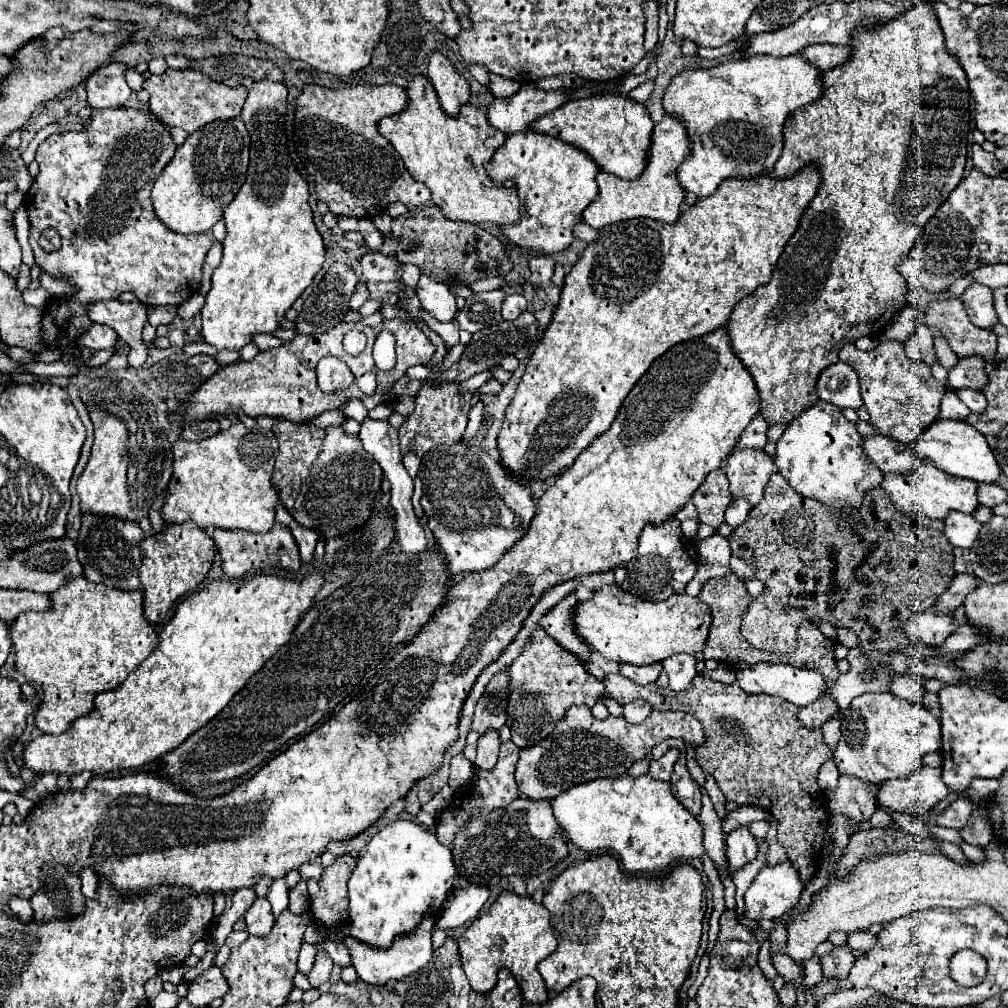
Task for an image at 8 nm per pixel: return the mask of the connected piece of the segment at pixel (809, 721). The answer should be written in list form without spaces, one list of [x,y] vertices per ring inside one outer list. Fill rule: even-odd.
[[[822,693],[820,699],[810,703],[810,705],[806,705],[806,707],[800,707],[796,717],[806,729],[818,729],[818,725],[828,721],[830,715],[834,715],[836,711],[838,711],[838,705],[832,699],[832,695]]]

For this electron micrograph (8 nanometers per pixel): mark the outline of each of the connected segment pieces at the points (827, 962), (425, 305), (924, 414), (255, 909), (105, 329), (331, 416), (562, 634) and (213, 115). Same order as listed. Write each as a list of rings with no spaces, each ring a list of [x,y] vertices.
[[[848,943],[834,947],[828,955],[822,957],[822,971],[824,977],[838,977],[838,979],[846,979],[852,965],[854,965],[856,957],[854,951]]]
[[[422,275],[416,285],[416,293],[418,293],[422,309],[426,313],[430,313],[436,321],[446,323],[456,317],[456,313],[458,313],[456,301],[454,301],[454,295],[448,285]]]
[[[888,339],[888,341],[878,343],[878,347],[872,349],[872,351],[860,351],[860,349],[856,349],[854,343],[846,343],[840,349],[840,361],[852,365],[858,371],[862,399],[864,399],[864,405],[866,405],[866,409],[870,413],[870,425],[876,427],[880,435],[886,435],[886,437],[890,437],[894,441],[900,441],[900,443],[914,443],[914,441],[918,441],[922,437],[924,429],[930,427],[936,421],[936,417],[940,413],[940,399],[946,393],[946,385],[938,383],[932,377],[930,367],[926,363],[912,361],[904,351],[902,341]]]
[[[256,899],[246,913],[246,931],[250,935],[266,935],[274,925],[274,915],[268,899]]]
[[[92,325],[80,339],[80,345],[90,347],[94,351],[102,351],[102,349],[112,349],[118,341],[118,333],[114,333],[114,329],[110,329],[108,325]]]
[[[324,411],[324,413],[320,413],[318,417],[312,417],[312,419],[308,419],[308,421],[304,421],[306,425],[316,425],[316,427],[328,427],[328,425],[340,425],[342,423],[342,419],[344,419],[344,415],[342,413],[338,413],[338,411]]]
[[[568,593],[556,607],[552,607],[546,615],[540,617],[540,627],[570,653],[588,659],[590,649],[582,645],[580,637],[574,633],[574,623],[570,623],[570,613],[574,611],[576,603],[578,603],[576,595]]]
[[[166,69],[162,75],[152,75],[148,81],[144,81],[144,89],[150,93],[148,101],[150,115],[162,121],[166,127],[180,127],[188,133],[194,133],[198,127],[216,119],[240,117],[242,105],[248,95],[248,91],[242,85],[230,89],[194,69],[184,69],[184,71]]]

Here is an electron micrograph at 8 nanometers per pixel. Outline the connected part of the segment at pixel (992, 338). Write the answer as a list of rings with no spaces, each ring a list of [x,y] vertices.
[[[948,299],[940,303],[930,303],[930,307],[922,311],[922,315],[924,323],[932,331],[940,331],[948,339],[952,351],[958,357],[980,355],[986,361],[994,361],[996,335],[970,325],[964,307],[960,307],[960,301]]]

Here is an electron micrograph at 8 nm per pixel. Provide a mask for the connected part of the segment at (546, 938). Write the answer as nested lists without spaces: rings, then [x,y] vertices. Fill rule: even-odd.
[[[502,891],[486,913],[480,913],[474,923],[458,939],[462,967],[474,991],[488,993],[496,985],[496,973],[506,967],[514,973],[522,995],[528,1003],[546,1003],[548,991],[544,979],[538,973],[538,963],[556,951],[556,937],[550,927],[550,915],[534,903],[530,895],[516,895],[514,891]]]

